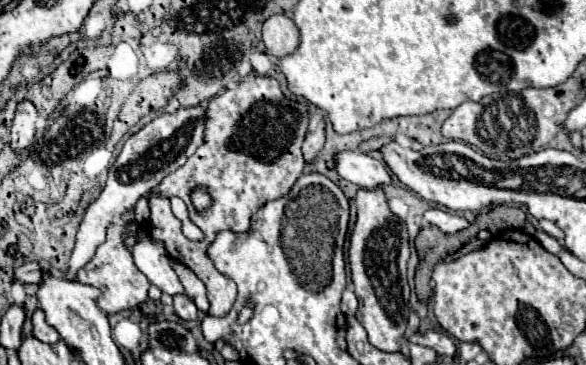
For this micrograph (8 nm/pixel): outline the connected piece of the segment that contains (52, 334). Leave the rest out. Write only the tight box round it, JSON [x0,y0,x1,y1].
[32,308,60,344]

